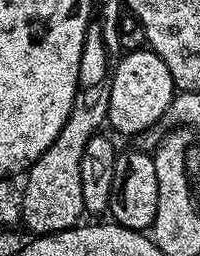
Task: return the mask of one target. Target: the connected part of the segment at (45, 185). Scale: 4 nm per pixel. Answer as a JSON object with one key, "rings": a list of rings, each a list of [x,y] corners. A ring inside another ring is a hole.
{"rings":[[[93,63],[86,66],[79,73],[79,81],[77,82],[77,88],[75,89],[75,101],[73,102],[73,108],[71,113],[67,113],[67,121],[63,125],[63,129],[59,129],[59,137],[55,137],[55,141],[51,141],[51,145],[47,145],[47,149],[39,157],[39,161],[35,161],[33,166],[29,168],[27,172],[27,178],[25,187],[23,183],[23,190],[19,195],[19,206],[21,208],[21,218],[20,222],[25,223],[25,227],[32,233],[34,236],[40,237],[42,235],[54,235],[60,231],[70,231],[73,227],[78,226],[82,222],[81,215],[85,211],[85,206],[83,205],[83,181],[81,180],[81,162],[83,161],[83,149],[87,149],[87,141],[91,141],[91,137],[95,137],[101,130],[106,126],[108,117],[109,117],[109,106],[111,105],[111,81],[113,80],[112,74],[107,73],[107,67],[101,63]]]}

